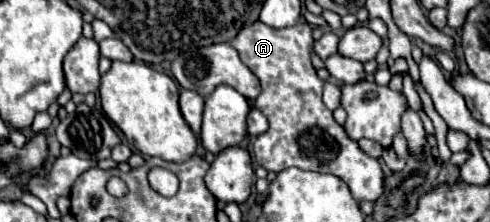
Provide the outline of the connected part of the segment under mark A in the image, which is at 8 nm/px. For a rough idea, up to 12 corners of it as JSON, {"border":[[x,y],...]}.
{"border":[[308,23],[240,29],[230,45],[262,85],[256,161],[332,173],[356,201],[380,161],[322,103]]}

